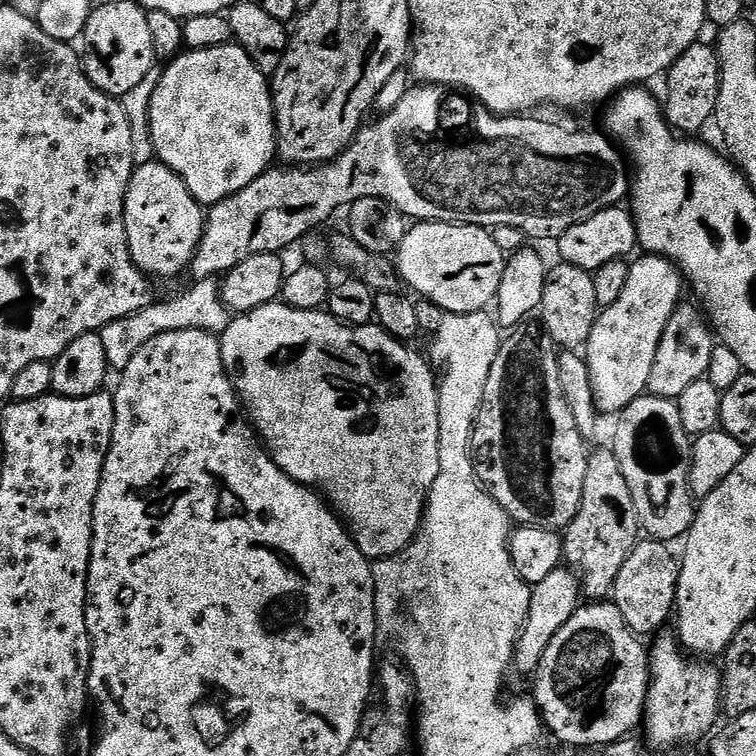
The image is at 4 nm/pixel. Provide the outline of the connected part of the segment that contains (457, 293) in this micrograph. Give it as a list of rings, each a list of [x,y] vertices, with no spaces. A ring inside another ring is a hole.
[[[437,220],[416,222],[411,227],[401,235],[394,253],[401,281],[430,303],[437,304],[441,313],[485,311],[496,299],[506,263],[506,252],[492,237],[495,235],[476,224],[447,224]]]

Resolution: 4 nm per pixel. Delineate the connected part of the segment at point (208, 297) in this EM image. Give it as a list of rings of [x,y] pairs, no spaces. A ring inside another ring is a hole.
[[[215,277],[196,280],[193,285],[179,297],[176,296],[164,303],[155,301],[126,318],[116,319],[100,330],[102,346],[106,351],[109,367],[116,372],[124,371],[130,359],[148,341],[152,341],[162,333],[174,330],[202,330],[215,336],[224,334],[231,320],[231,311],[224,305],[221,295],[221,283]]]

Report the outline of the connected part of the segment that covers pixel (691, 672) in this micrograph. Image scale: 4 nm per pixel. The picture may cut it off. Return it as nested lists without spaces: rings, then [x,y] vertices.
[[[657,635],[651,641],[653,644],[650,644],[648,658],[650,679],[648,696],[644,702],[642,728],[643,731],[648,731],[648,740],[654,747],[676,748],[679,744],[692,744],[695,740],[702,739],[704,735],[707,737],[717,727],[716,715],[719,717],[722,712],[720,702],[722,672],[717,665],[716,668],[712,665],[715,663],[685,654],[675,635],[664,635]]]

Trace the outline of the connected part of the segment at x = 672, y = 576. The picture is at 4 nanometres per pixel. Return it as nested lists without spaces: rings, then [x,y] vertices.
[[[641,539],[636,549],[630,554],[630,558],[626,558],[622,570],[618,570],[618,578],[610,593],[628,629],[641,638],[648,638],[659,633],[663,629],[660,627],[667,620],[669,623],[674,616],[680,565],[677,557],[672,557],[672,552],[668,548],[671,547],[659,540]]]

